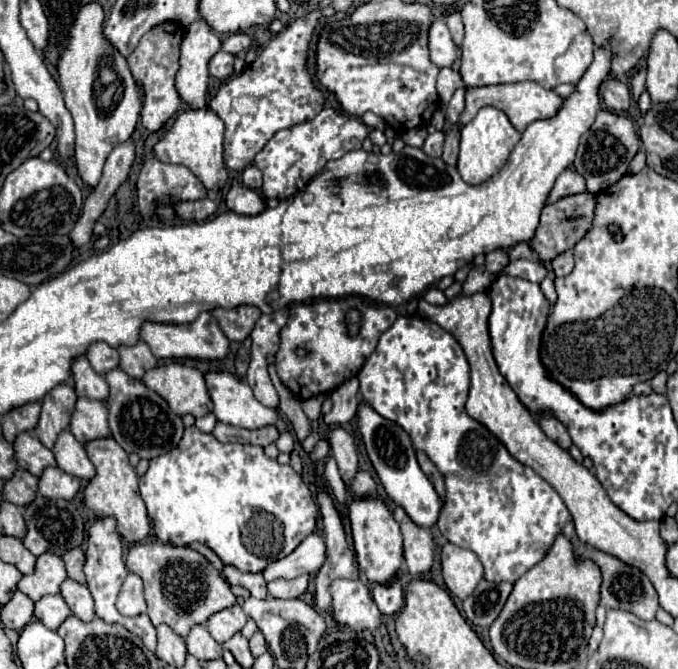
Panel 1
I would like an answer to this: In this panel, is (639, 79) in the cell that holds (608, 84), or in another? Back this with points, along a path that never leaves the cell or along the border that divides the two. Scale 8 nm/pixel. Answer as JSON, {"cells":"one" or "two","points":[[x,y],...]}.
{"cells":"two","points":[[629,83],[630,90],[632,93],[633,104]]}

